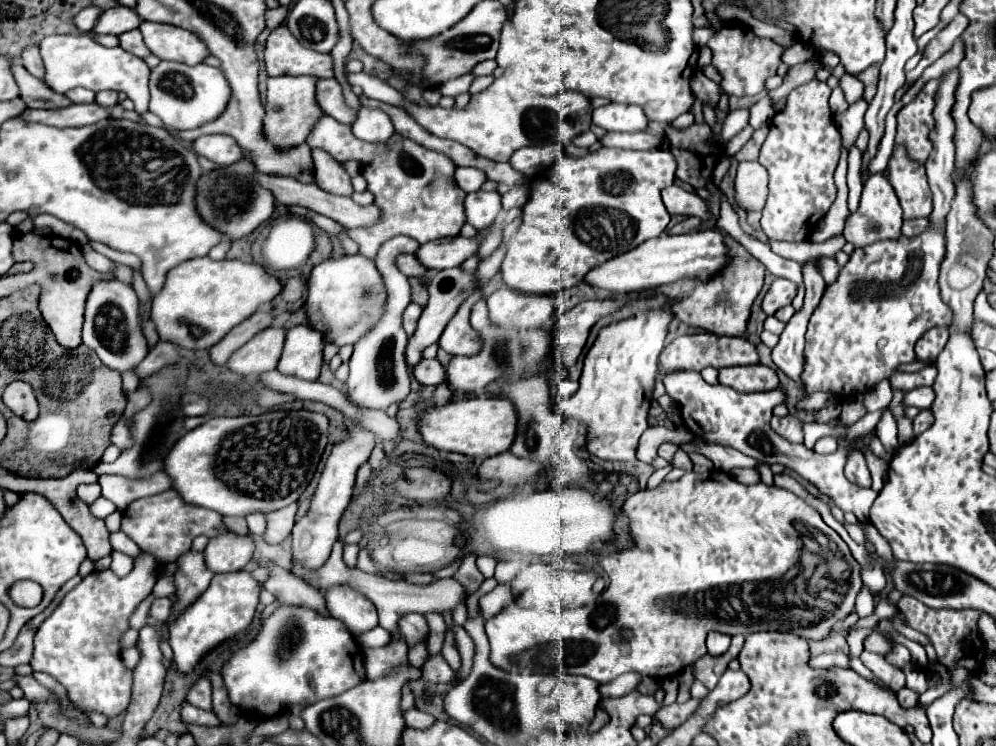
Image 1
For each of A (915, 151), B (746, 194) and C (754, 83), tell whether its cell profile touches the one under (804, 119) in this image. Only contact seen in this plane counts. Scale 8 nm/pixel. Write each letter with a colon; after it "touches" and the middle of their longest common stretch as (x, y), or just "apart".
A: apart
B: touches (767, 183)
C: apart

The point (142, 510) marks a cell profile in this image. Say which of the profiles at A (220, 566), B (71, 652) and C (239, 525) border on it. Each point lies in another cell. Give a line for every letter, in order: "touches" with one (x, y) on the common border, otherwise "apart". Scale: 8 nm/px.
A: touches (218, 534)
B: touches (154, 555)
C: touches (223, 523)

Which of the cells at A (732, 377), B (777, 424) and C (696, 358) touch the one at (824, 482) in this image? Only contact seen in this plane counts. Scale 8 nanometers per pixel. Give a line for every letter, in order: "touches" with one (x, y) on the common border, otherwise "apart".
A: touches (746, 392)
B: touches (781, 436)
C: touches (682, 369)

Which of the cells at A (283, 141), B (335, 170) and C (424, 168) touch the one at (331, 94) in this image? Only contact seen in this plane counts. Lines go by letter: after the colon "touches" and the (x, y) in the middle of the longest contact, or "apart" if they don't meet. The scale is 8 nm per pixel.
A: touches (316, 98)
B: apart
C: touches (338, 120)

